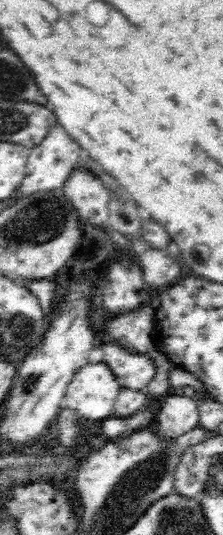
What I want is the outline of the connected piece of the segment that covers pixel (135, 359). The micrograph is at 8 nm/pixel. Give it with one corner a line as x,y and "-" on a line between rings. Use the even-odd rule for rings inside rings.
105,343
101,350
103,350
102,361
111,368
122,388
139,391
153,379
155,368
151,358
139,355
119,344

